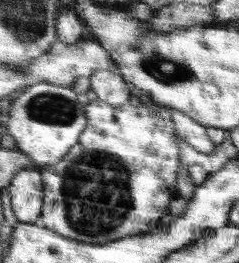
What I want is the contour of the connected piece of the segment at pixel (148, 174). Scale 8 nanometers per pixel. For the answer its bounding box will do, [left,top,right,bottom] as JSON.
[37,99,180,244]

